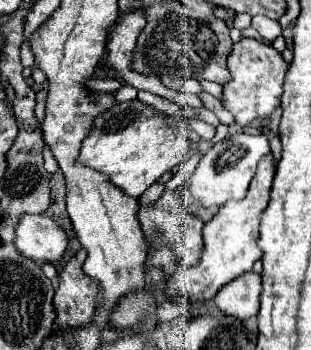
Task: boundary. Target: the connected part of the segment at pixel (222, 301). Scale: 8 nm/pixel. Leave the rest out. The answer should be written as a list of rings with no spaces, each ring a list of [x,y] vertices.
[[[251,270],[241,274],[233,282],[225,284],[215,296],[215,302],[221,312],[231,314],[241,322],[247,322],[259,310],[259,296],[261,296],[261,274]]]

